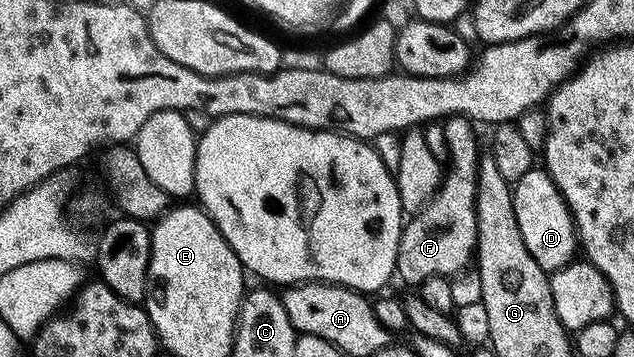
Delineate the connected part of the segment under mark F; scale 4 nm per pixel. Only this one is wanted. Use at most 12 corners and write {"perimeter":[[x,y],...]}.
{"perimeter":[[443,118],[446,172],[404,222],[395,276],[455,278],[476,255],[477,126]]}

